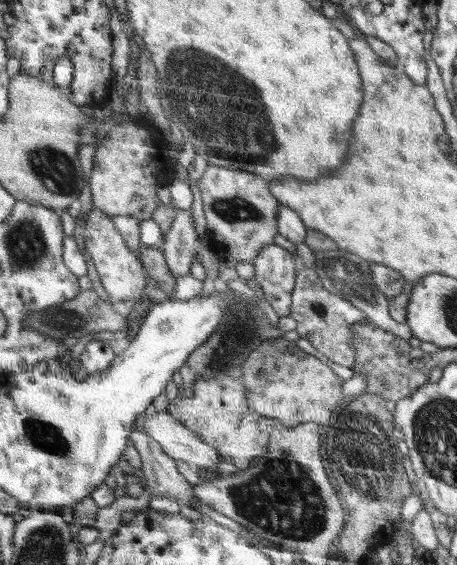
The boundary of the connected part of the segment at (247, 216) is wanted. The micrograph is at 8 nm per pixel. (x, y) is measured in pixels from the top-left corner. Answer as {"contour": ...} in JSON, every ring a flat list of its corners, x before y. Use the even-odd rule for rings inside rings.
{"contour":[[208,164,204,175,196,184,201,191,207,230,212,233,216,242,222,242,227,246,229,257,235,258,237,261,252,261,264,246,274,244,274,237,279,234,276,215,278,215,278,209,281,205,270,193,267,182,259,175,247,171]]}

